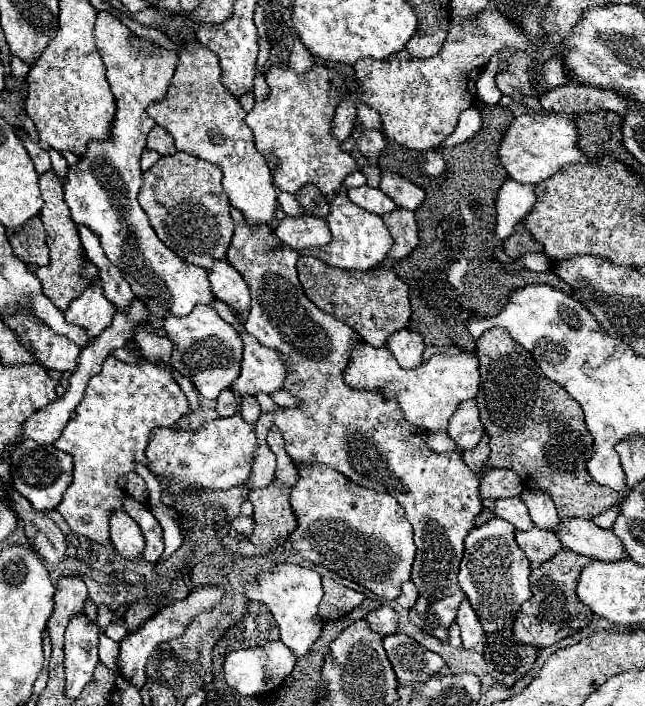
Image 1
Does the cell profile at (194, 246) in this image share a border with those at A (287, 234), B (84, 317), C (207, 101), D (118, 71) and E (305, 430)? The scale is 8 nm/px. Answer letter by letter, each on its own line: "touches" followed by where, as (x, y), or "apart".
A: apart
B: apart
C: touches (214, 164)
D: touches (158, 236)
E: touches (232, 233)

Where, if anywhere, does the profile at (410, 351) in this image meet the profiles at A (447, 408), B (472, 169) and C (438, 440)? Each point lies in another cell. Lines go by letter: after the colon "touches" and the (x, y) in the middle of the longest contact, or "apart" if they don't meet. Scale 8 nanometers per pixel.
A: touches (398, 363)
B: touches (418, 334)
C: apart

